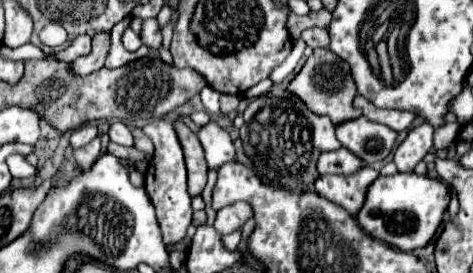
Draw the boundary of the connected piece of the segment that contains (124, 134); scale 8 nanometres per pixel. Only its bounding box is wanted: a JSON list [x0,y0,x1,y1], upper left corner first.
[109,121,133,147]

